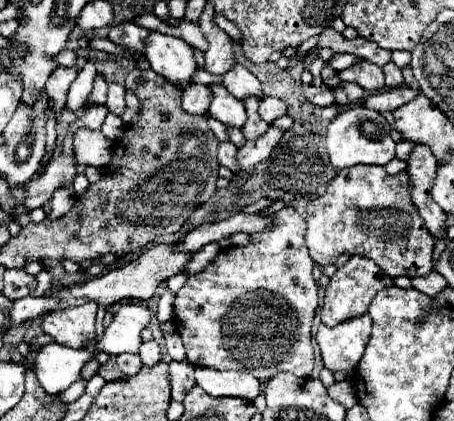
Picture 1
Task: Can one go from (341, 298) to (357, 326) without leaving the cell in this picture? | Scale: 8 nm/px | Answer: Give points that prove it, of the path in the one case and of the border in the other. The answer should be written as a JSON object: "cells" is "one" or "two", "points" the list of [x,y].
{"cells":"two","points":[[322,323],[325,323],[328,327],[335,327],[338,323],[342,323],[342,321],[347,321],[352,319],[352,317],[359,317],[368,312]]}

